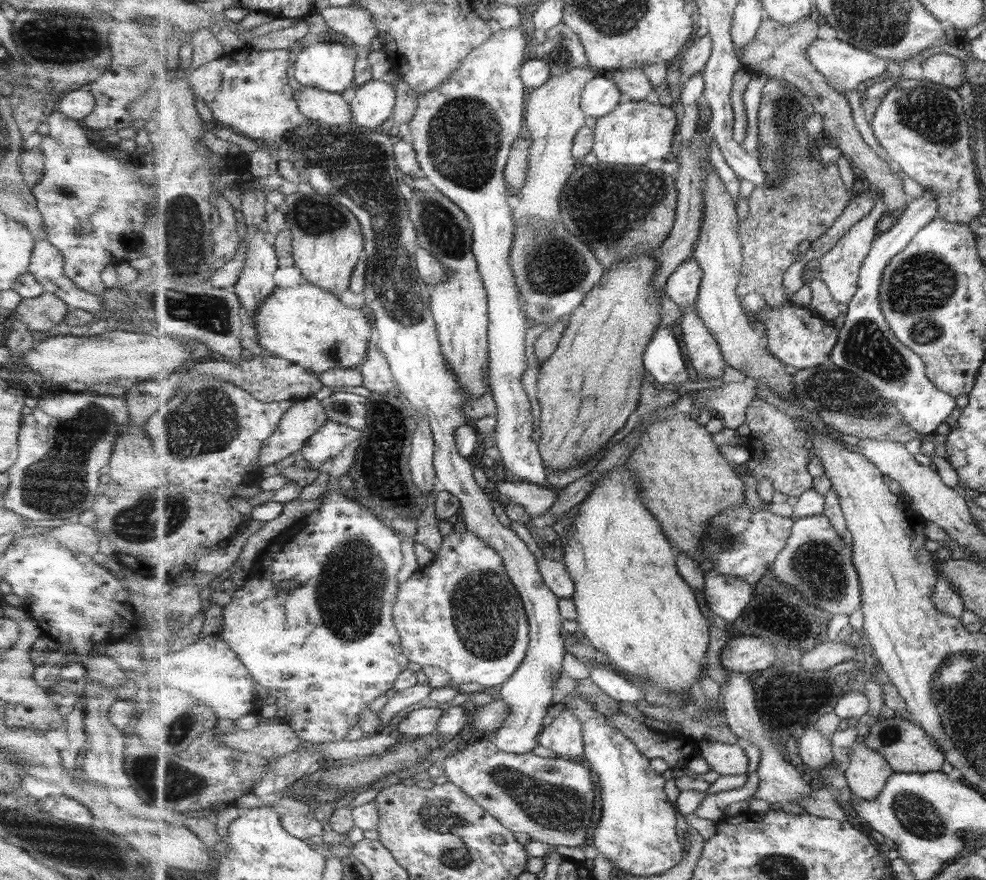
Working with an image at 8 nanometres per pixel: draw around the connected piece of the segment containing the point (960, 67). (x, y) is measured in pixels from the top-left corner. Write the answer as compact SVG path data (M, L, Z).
M947 53L932 54L921 63L923 80L941 86L959 88L966 80L964 61Z

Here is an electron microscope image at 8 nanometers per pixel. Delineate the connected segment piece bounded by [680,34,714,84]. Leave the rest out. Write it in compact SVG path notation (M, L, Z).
M703 35L693 39L691 46L685 50L685 54L681 57L681 82L687 81L689 76L704 72L705 66L711 58L714 49L713 37L711 35Z

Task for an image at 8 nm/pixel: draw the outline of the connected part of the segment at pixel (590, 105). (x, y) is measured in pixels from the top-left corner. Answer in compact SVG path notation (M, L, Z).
M600 73L585 87L582 107L586 114L595 119L613 112L626 99L609 73Z

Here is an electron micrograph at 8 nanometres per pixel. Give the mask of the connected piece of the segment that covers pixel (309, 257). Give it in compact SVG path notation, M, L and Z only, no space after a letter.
M318 193L286 195L286 206L288 207L287 224L293 235L295 266L301 270L303 280L309 280L311 284L320 286L333 294L343 294L345 290L350 290L353 271L356 269L358 262L364 258L364 234L360 220L356 214L349 210L349 207L343 206L337 199L328 195Z

